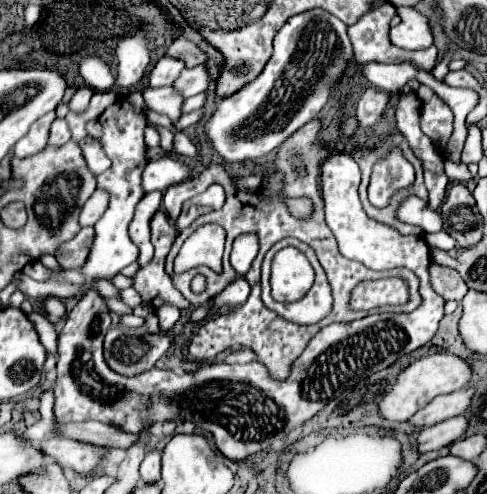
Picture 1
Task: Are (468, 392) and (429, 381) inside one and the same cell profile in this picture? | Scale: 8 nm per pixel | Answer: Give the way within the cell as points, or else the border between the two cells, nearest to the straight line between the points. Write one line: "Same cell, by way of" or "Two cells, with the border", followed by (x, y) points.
Two cells, with the border (408, 423), (408, 420), (414, 417), (415, 413), (418, 413), (423, 407), (434, 401), (435, 397), (454, 393), (471, 385)

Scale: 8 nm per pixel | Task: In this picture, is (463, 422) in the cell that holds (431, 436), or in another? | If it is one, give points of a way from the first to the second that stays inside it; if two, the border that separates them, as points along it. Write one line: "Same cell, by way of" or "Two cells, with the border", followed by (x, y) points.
Same cell, by way of (447, 435)

